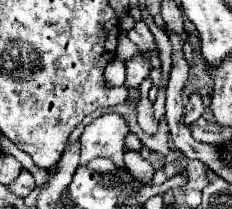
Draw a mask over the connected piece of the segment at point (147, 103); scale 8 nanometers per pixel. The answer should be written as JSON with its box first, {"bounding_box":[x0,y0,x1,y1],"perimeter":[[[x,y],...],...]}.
{"bounding_box":[136,78,158,135],"perimeter":[[[149,78],[140,84],[140,100],[136,107],[138,124],[149,135],[154,135],[158,129],[158,124],[153,119],[153,103],[148,99],[148,92],[152,85]]]}

